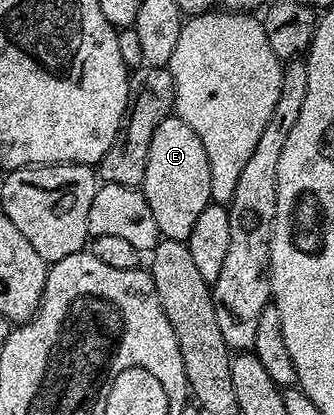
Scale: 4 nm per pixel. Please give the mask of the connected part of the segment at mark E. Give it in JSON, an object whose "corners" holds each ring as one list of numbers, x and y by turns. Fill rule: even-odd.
{"corners":[[167,117,157,126,157,131,153,131,153,139,149,142,149,159,145,162,145,179,141,188,145,195,145,203,149,203,149,211,153,211,160,238,187,242,193,231,193,223,197,223,201,211,205,211,205,207,212,204,212,199,209,187,209,155,205,155,205,146,201,144,201,139,197,139,193,127,189,127,189,123,185,123,180,117]]}

